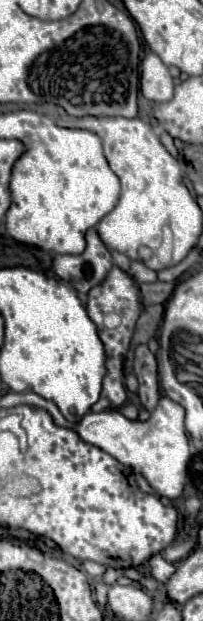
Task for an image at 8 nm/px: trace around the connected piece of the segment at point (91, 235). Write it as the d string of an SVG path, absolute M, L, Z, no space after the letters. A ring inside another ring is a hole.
M90 228L86 230L86 250L78 256L56 254L52 258L52 268L62 282L86 294L90 288L104 280L104 276L112 268L112 258L108 248L98 238L96 230Z

